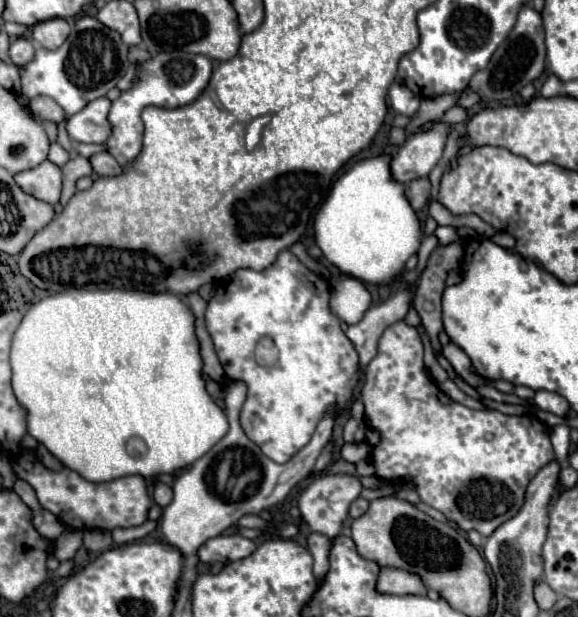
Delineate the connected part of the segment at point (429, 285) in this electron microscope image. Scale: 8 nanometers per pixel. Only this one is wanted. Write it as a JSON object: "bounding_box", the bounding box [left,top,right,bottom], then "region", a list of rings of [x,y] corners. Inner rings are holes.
{"bounding_box":[414,242,464,348],"region":[[[452,242],[450,246],[436,246],[428,258],[428,266],[420,276],[420,284],[414,296],[414,308],[426,326],[434,348],[438,348],[438,334],[442,332],[442,292],[444,280],[450,270],[460,266],[464,256],[462,242]]]}

